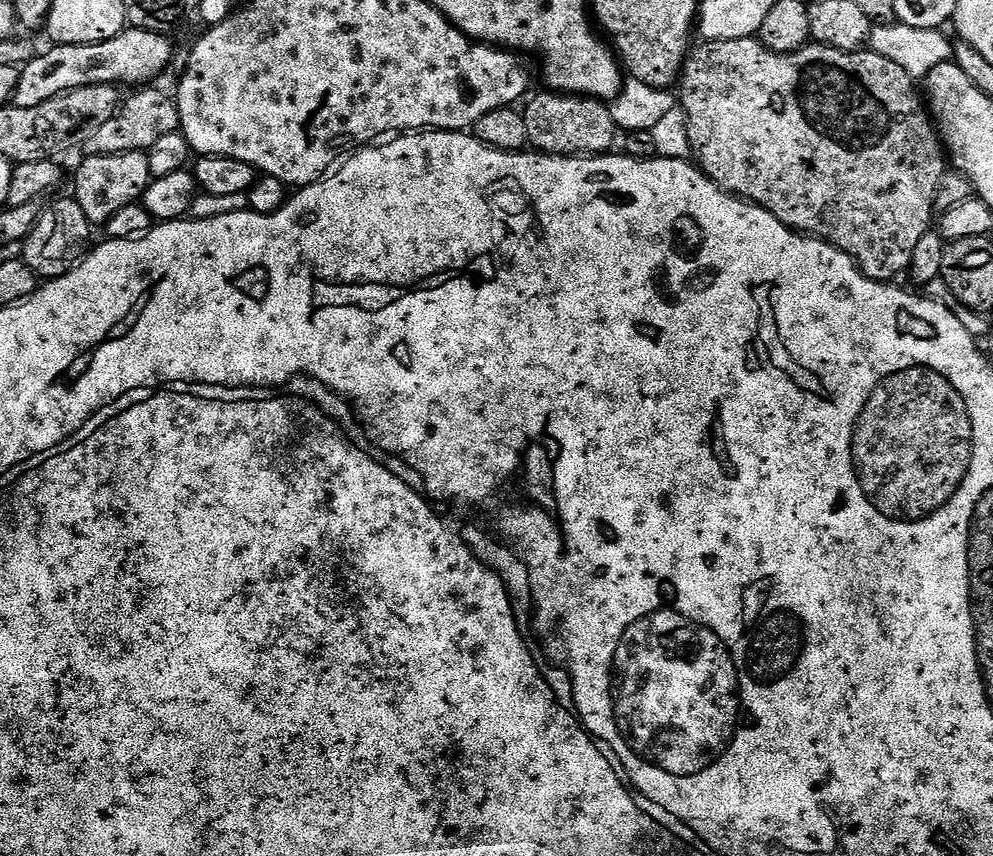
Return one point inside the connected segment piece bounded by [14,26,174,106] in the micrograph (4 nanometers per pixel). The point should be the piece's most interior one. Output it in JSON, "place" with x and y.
{"place":[135,56]}

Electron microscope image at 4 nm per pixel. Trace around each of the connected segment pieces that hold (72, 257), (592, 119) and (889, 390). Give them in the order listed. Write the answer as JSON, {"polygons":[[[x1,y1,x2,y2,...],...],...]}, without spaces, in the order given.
{"polygons":[[[75,198,68,200,56,200,47,209,41,211,36,219,36,225,30,230,30,234,22,242,22,259,30,270,36,272,37,277,45,281,56,280,64,276,70,270,77,268,83,262,93,247,92,232,94,225,86,218,82,206,78,206]],[[544,90,541,96,534,96,523,105,522,111,528,143,535,151,546,156,598,156,611,153,615,149,612,147,616,144,618,129,611,107,605,101,594,100,591,96,569,96,555,90]],[[904,364,896,372,884,372,872,384,872,392,864,396,864,404,860,404,860,412,848,428,848,468,852,468,852,480,864,496,864,504,876,516,884,516,888,524,900,524,900,528,916,528,916,524,928,524,940,512,948,512,952,500,964,492,972,464,976,464,976,420,972,420,968,396,936,364]]]}

